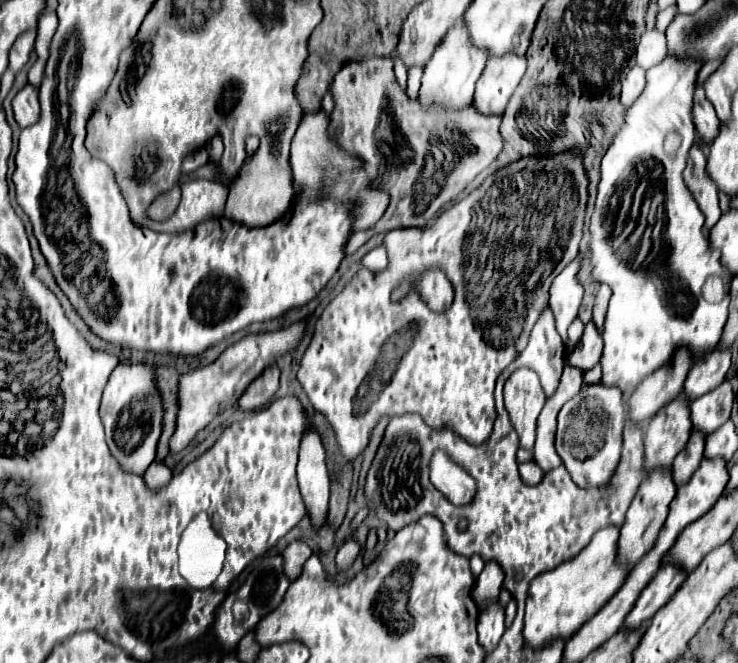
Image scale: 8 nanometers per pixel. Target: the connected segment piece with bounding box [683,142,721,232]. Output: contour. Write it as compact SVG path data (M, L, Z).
M693 144L689 150L687 168L683 172L687 178L687 186L691 186L691 192L695 194L695 202L699 202L699 208L705 214L705 232L719 220L721 208L717 198L717 186L713 178L707 174L707 158L701 148L701 144Z

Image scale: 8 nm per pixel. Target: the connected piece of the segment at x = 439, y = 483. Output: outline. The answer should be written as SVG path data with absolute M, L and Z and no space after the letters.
M435 452L431 458L431 482L457 506L475 496L475 480L443 452Z

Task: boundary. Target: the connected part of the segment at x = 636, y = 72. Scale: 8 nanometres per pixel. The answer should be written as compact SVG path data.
M633 66L623 82L623 90L621 90L621 104L625 108L631 106L631 102L635 102L635 98L643 92L645 86L645 70L639 66Z

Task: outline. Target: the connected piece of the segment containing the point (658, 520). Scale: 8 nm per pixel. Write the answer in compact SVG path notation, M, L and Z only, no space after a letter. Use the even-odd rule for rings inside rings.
M655 468L655 470L651 470L651 474L647 474L647 478L641 482L637 496L633 498L631 508L627 510L627 518L621 526L621 536L619 536L617 554L615 554L617 564L625 564L627 570L633 570L641 562L641 558L655 546L659 530L663 528L663 522L667 518L669 502L673 500L675 492L677 492L677 488L673 484L671 470Z

